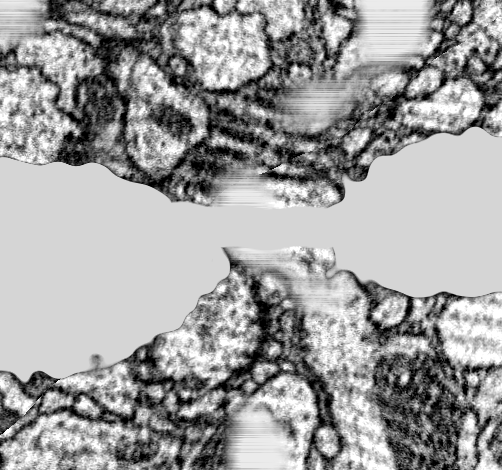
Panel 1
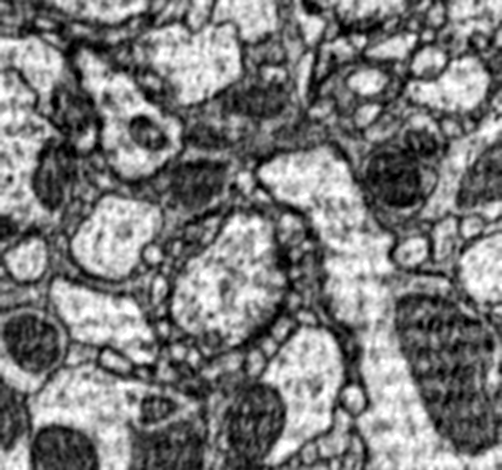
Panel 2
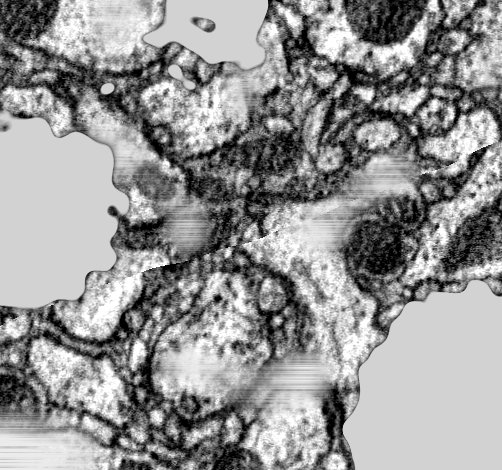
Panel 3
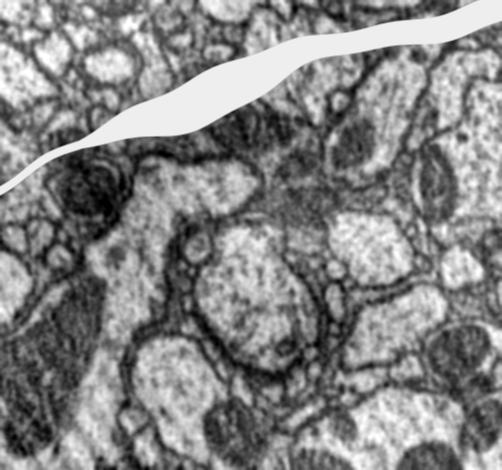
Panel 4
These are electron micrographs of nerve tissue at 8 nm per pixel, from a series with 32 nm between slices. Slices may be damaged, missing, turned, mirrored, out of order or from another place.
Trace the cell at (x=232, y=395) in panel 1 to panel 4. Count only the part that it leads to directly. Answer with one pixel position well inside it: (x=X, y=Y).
(x=240, y=388)

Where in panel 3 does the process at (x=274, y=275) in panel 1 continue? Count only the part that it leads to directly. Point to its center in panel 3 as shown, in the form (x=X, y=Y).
(x=271, y=295)

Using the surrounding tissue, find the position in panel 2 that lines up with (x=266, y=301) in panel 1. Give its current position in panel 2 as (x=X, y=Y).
(x=285, y=245)

